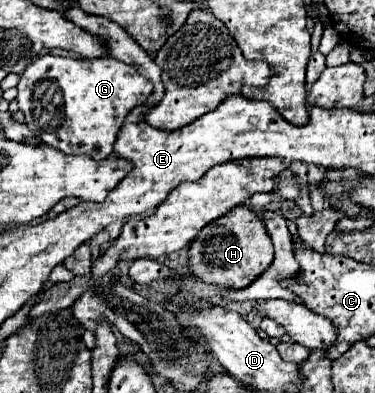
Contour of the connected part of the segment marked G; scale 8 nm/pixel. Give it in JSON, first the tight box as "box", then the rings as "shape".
{"box":[17,54,153,160],"shape":[[[45,54],[37,56],[25,68],[17,90],[25,124],[43,144],[65,154],[87,154],[93,160],[105,160],[113,152],[117,130],[127,112],[147,100],[153,92],[153,84],[133,66],[111,56],[85,60]]]}

